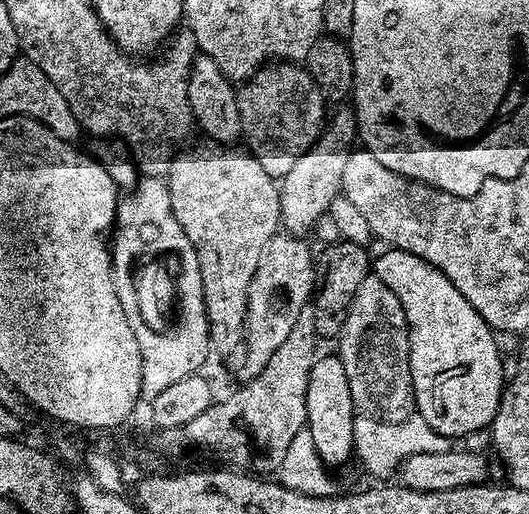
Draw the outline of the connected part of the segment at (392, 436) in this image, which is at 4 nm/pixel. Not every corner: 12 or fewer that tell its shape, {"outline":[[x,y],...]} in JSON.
{"outline":[[355,416],[355,452],[380,481],[420,453],[449,450],[424,416]]}

